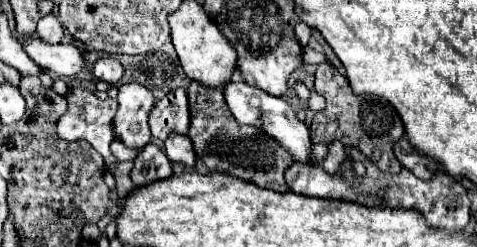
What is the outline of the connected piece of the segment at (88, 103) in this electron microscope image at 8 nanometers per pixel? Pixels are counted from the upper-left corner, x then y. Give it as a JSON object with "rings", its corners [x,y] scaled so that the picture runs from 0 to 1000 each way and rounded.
{"rings":[[[159,352],[147,385],[138,385],[138,409],[143,409],[143,449],[126,474],[122,490],[122,514],[117,514],[117,538],[130,555],[130,563],[143,563],[143,571],[159,571],[159,563],[176,563],[184,571],[214,636],[218,636],[218,660],[222,676],[239,676],[247,660],[247,644],[235,628],[231,611],[231,579],[239,571],[239,530],[235,530],[235,482],[239,482],[239,457],[243,457],[243,401],[218,401],[210,409],[193,368],[184,360],[172,360],[172,352]]]}

